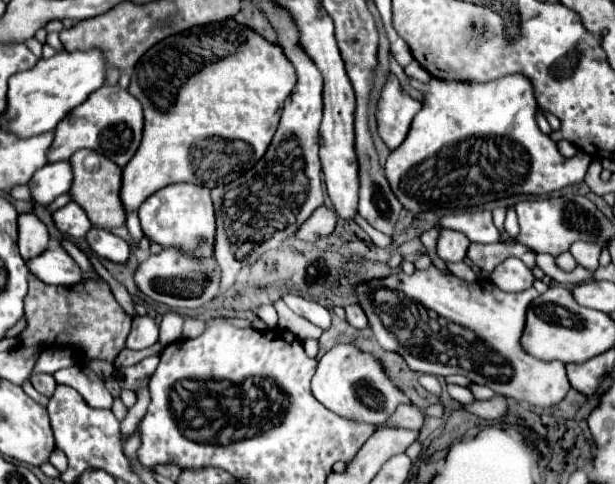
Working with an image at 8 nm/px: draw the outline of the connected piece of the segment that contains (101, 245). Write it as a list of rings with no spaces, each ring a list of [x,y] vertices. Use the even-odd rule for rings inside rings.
[[[91,228],[89,234],[87,234],[87,242],[89,242],[91,250],[95,254],[99,254],[101,258],[121,262],[121,264],[125,264],[129,260],[129,254],[131,254],[129,244],[123,238],[119,238],[115,234],[109,234],[107,230]]]

